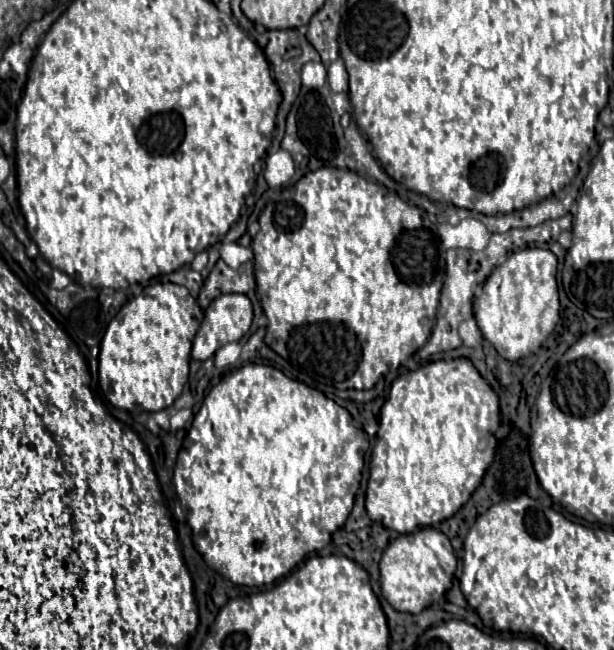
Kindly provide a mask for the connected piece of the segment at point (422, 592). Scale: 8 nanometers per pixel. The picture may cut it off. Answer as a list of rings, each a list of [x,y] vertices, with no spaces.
[[[424,528],[406,536],[398,536],[380,560],[382,594],[398,612],[418,614],[432,602],[440,600],[452,586],[456,556],[446,534],[436,528]]]

